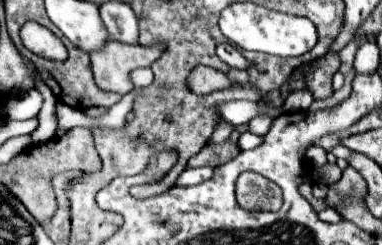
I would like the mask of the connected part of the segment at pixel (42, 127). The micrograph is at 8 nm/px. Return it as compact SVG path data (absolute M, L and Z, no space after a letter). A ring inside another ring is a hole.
M35 70L35 76L37 76L37 90L43 94L43 108L39 112L39 128L31 134L31 148L33 146L41 146L41 142L49 142L49 138L55 136L57 132L57 120L55 120L55 94L51 92L51 88L41 80L39 72Z

